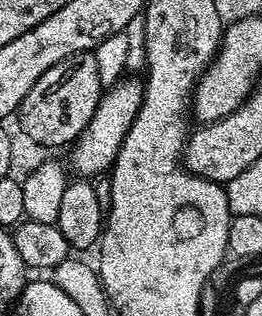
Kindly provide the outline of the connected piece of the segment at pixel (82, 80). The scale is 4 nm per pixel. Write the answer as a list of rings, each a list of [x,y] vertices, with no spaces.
[[[81,51],[78,55],[52,65],[52,69],[48,69],[48,73],[44,73],[44,77],[40,77],[32,89],[28,89],[28,97],[24,97],[17,109],[20,125],[24,133],[39,145],[49,149],[65,148],[73,144],[88,121],[92,121],[103,90],[100,69],[96,69],[93,51]]]

